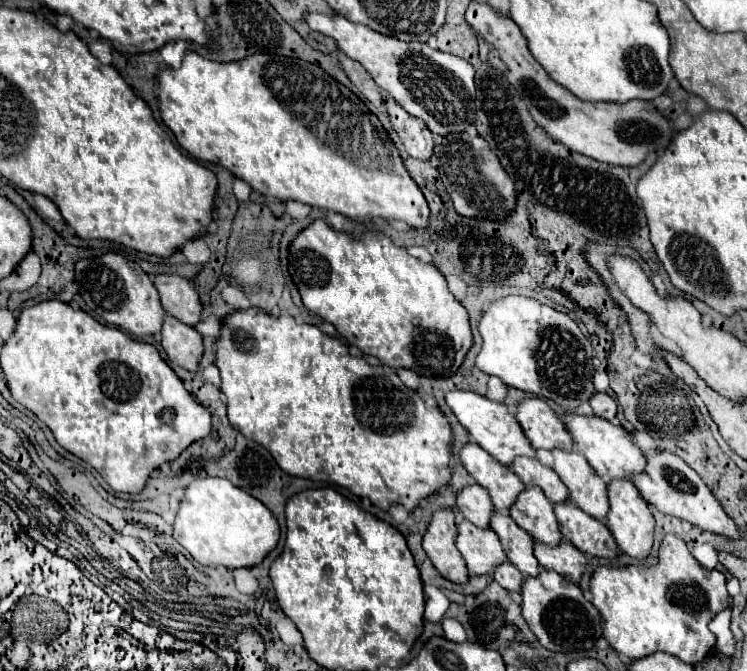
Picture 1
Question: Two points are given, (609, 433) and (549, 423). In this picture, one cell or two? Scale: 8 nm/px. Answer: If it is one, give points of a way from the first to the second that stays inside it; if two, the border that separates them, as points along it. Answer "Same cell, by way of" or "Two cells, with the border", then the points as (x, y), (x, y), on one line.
Two cells, with the border (560, 414), (561, 419), (564, 421), (566, 430), (570, 433), (570, 436), (573, 440), (572, 451)

